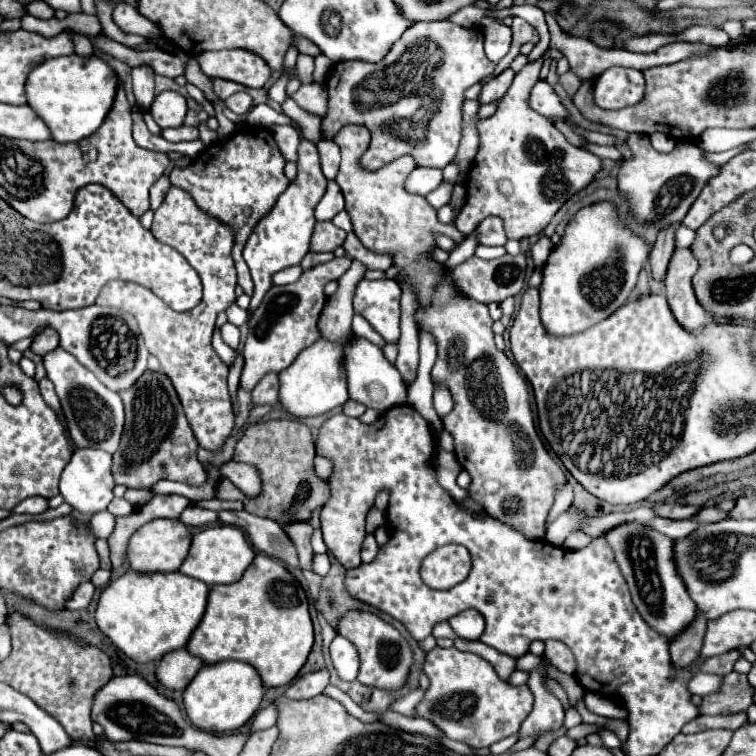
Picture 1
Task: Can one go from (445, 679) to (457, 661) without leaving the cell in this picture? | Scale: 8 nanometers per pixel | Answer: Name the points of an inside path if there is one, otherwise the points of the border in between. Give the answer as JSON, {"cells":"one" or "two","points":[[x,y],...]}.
{"cells":"one","points":[[465,679]]}

